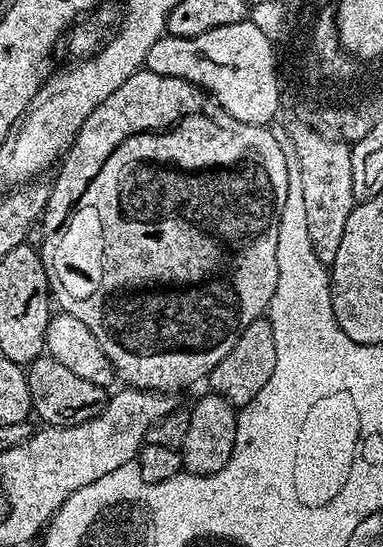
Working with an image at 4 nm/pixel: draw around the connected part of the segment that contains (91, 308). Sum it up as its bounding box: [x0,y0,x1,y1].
[38,70,290,394]

